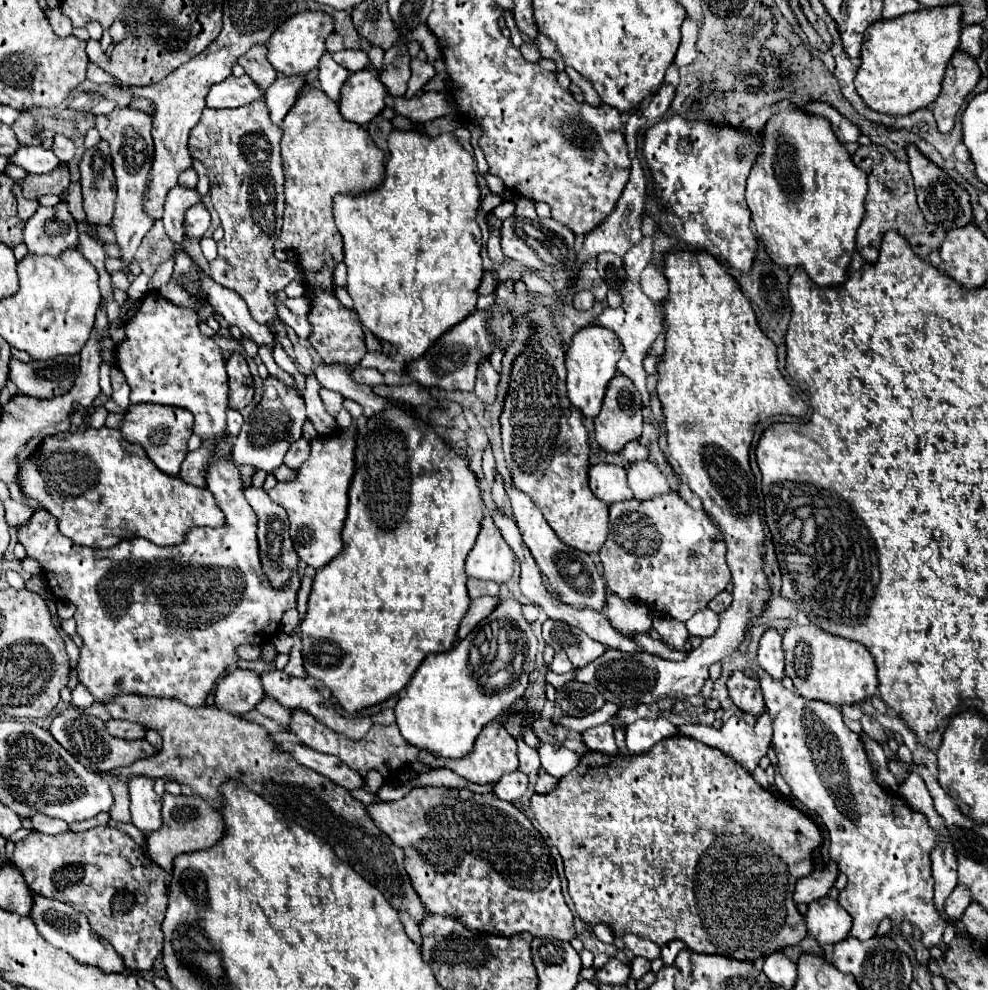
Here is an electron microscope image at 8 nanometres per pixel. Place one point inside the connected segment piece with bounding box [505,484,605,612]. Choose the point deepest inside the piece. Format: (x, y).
(574, 574)

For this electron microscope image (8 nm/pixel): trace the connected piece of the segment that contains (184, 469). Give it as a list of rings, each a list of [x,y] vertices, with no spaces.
[[[199,446],[195,452],[189,452],[187,458],[181,464],[181,472],[179,478],[191,486],[205,486],[205,478],[203,478],[203,470],[207,468],[207,446]]]

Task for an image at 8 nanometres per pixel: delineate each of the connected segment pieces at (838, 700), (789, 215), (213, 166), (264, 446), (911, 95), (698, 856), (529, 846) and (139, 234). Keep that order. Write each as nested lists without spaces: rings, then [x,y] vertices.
[[[791,626],[783,634],[785,674],[793,680],[801,696],[811,700],[823,700],[827,704],[845,706],[871,698],[877,690],[875,662],[867,654],[865,646],[835,634],[829,634],[817,626]]]
[[[789,104],[769,118],[763,130],[761,150],[763,152],[747,178],[745,192],[757,236],[767,246],[771,258],[781,266],[803,266],[817,286],[843,284],[851,262],[845,258],[853,254],[855,232],[865,214],[863,202],[867,196],[867,174],[853,164],[847,148],[837,140],[829,120],[801,110],[797,104]]]
[[[255,100],[247,106],[235,108],[235,110],[203,110],[201,120],[189,134],[189,152],[193,158],[201,160],[207,168],[209,180],[211,180],[211,200],[213,206],[221,218],[221,226],[225,230],[225,236],[219,246],[219,254],[213,262],[209,262],[211,278],[229,288],[235,290],[249,306],[251,316],[259,324],[269,324],[277,320],[275,306],[273,306],[273,294],[283,290],[289,282],[303,280],[301,268],[289,262],[281,262],[273,254],[273,242],[279,238],[279,226],[285,210],[285,176],[283,176],[283,162],[281,162],[281,128],[271,124],[267,118],[267,106],[263,100]]]
[[[269,376],[263,382],[263,398],[259,406],[253,410],[253,414],[245,420],[239,436],[233,442],[233,460],[237,466],[253,466],[257,472],[263,470],[267,474],[273,474],[281,464],[283,456],[289,450],[291,442],[301,438],[301,428],[305,422],[305,402],[303,398],[293,390],[287,388],[277,378]]]
[[[947,4],[941,8],[921,8],[895,20],[879,20],[865,30],[861,46],[861,66],[855,88],[865,104],[885,114],[911,114],[927,108],[941,92],[943,74],[951,56],[959,48],[963,30],[963,8]]]
[[[677,734],[655,744],[649,752],[637,756],[609,756],[601,752],[587,752],[581,756],[579,766],[559,780],[553,792],[533,794],[531,812],[539,826],[549,834],[551,842],[557,846],[565,864],[569,896],[581,920],[591,926],[603,922],[613,928],[615,936],[631,932],[639,938],[655,942],[657,946],[663,946],[671,940],[681,940],[687,944],[689,950],[703,954],[721,954],[735,960],[765,958],[767,954],[781,950],[781,946],[785,944],[797,944],[807,934],[805,920],[797,912],[797,906],[791,896],[795,882],[813,870],[811,850],[815,850],[821,844],[819,828],[805,812],[793,808],[791,804],[785,804],[783,800],[779,802],[771,792],[763,790],[743,766],[739,766],[733,758],[719,752],[717,748],[705,746],[689,736]]]
[[[415,786],[397,802],[365,804],[365,812],[373,824],[405,852],[405,870],[411,886],[429,914],[453,916],[473,932],[479,930],[505,938],[521,932],[563,942],[575,938],[573,914],[561,896],[561,882],[553,856],[543,836],[513,804],[495,798],[495,794],[475,794],[469,788]]]
[[[117,108],[111,114],[95,116],[95,128],[99,130],[101,138],[105,138],[111,146],[111,158],[113,158],[115,178],[117,178],[117,204],[115,204],[115,216],[113,216],[111,228],[117,236],[121,258],[125,260],[125,264],[129,264],[143,236],[155,224],[155,220],[147,216],[143,208],[143,194],[149,182],[149,172],[151,172],[151,162],[153,162],[153,152],[155,152],[153,138],[151,138],[151,118],[143,112]]]

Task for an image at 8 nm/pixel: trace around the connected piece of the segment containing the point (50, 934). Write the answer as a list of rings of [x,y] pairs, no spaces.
[[[33,894],[33,906],[31,906],[29,916],[31,916],[33,924],[37,926],[37,932],[39,932],[47,942],[51,942],[55,948],[65,950],[65,952],[71,954],[75,960],[79,960],[79,962],[83,962],[83,964],[99,966],[99,968],[105,970],[105,972],[123,972],[123,970],[125,970],[125,966],[123,966],[121,958],[115,954],[113,946],[111,946],[107,940],[99,938],[99,936],[91,930],[87,918],[85,918],[81,912],[77,912],[73,906],[63,904],[63,902],[59,902],[59,900],[51,900],[51,898]]]

